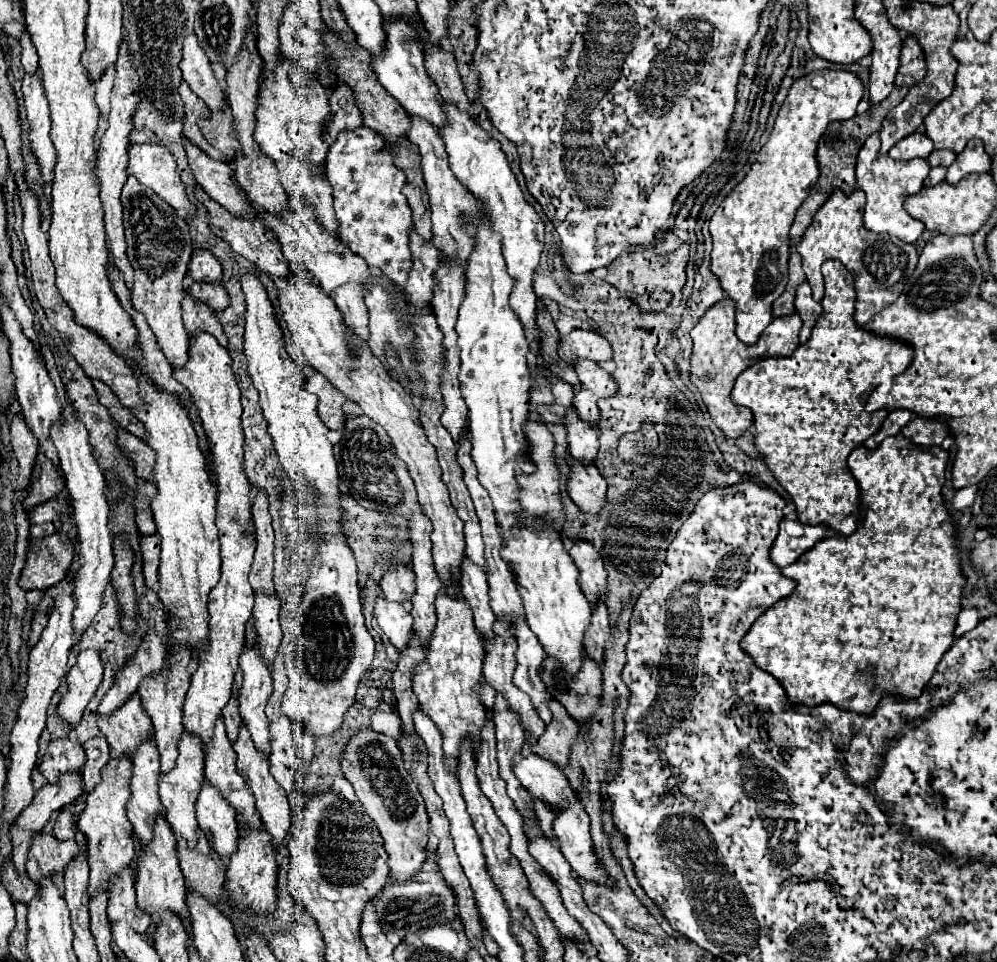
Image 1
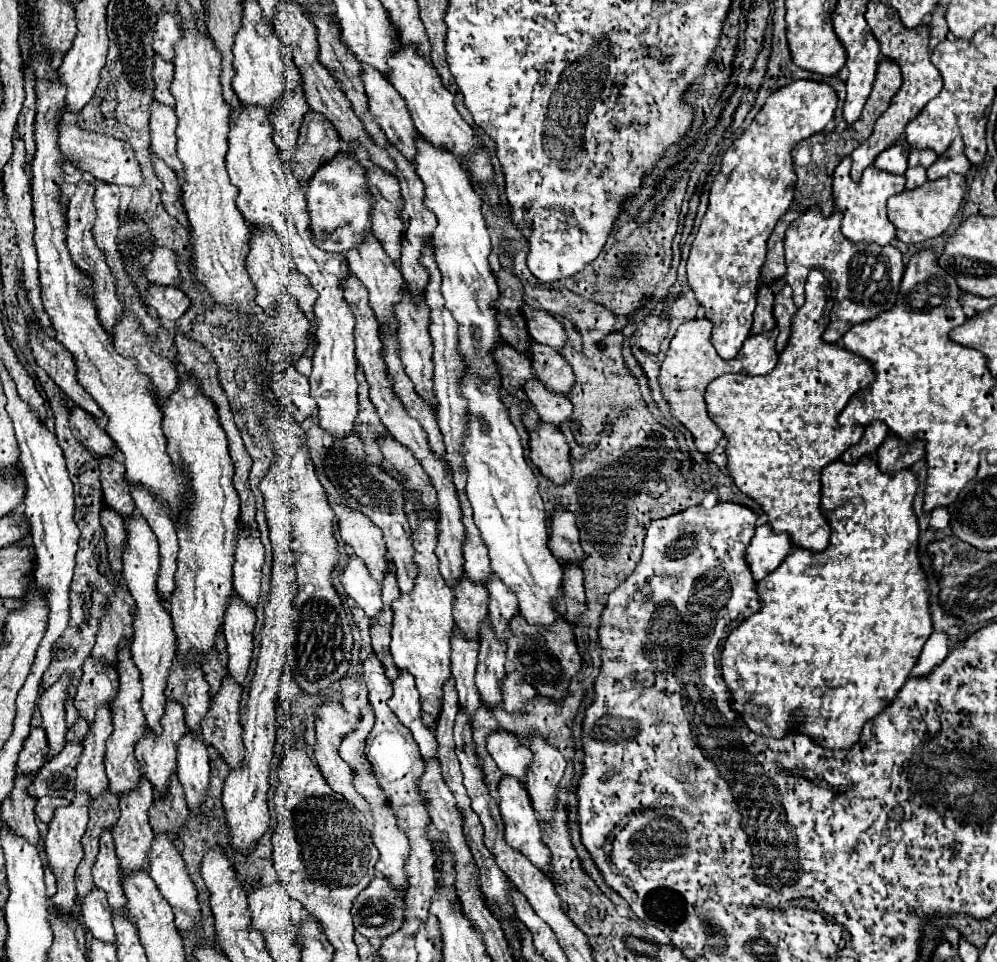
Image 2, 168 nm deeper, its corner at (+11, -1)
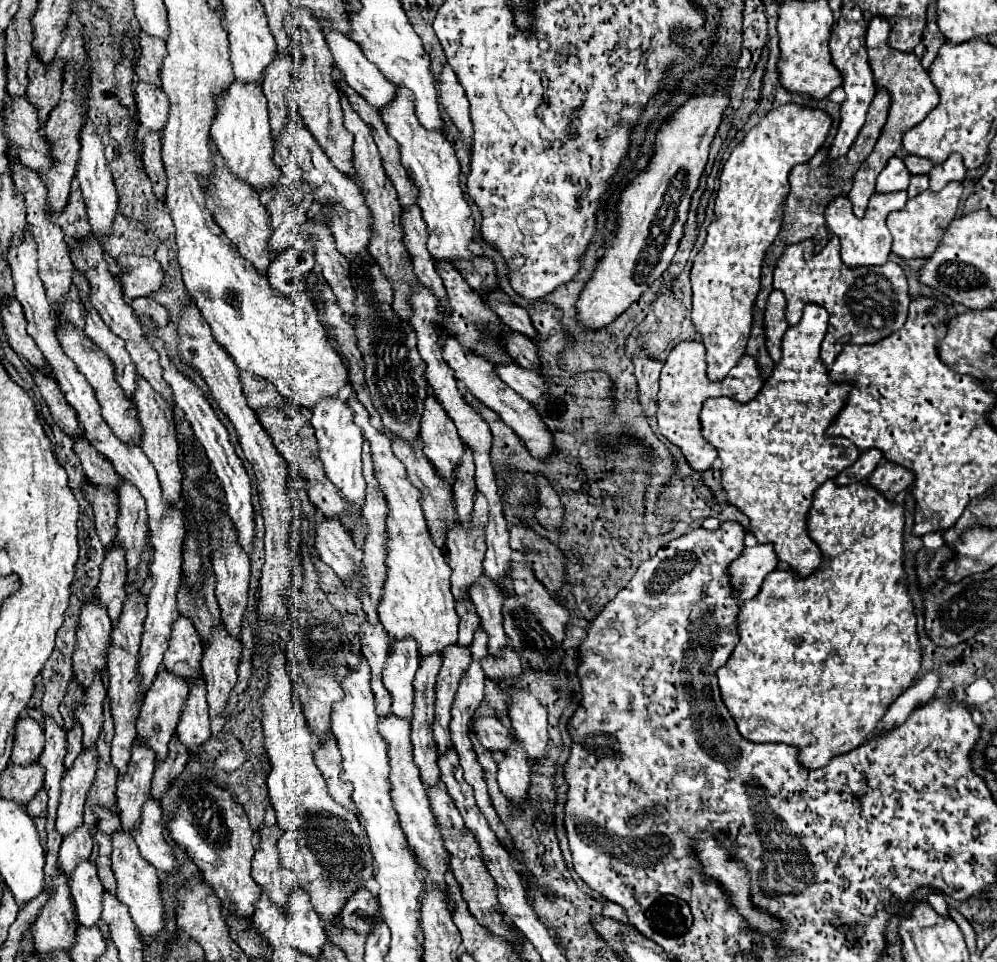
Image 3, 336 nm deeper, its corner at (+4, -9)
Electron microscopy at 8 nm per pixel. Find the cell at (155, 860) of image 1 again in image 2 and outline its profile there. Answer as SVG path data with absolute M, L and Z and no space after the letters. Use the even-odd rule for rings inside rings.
M140 778L138 786L136 786L136 790L132 790L132 794L120 794L120 818L118 818L116 826L112 828L112 836L114 836L114 846L116 846L120 866L122 866L122 870L126 870L126 874L148 866L146 852L152 842L152 828L148 824L148 808L152 806L152 798L154 798L154 788L146 778Z

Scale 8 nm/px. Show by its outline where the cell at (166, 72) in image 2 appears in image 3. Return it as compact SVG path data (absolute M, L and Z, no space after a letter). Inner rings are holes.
M141 32L141 58L135 66L135 74L141 82L147 82L147 84L155 84L155 88L161 88L161 80L159 80L159 74L161 74L161 64L165 58L167 50L165 50L165 42L159 42L157 38L151 38L149 34L143 34Z

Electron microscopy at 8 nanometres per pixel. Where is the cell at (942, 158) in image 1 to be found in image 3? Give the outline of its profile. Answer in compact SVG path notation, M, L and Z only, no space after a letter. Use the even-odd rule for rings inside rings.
M905 156L903 162L911 174L927 174L933 168L933 162L919 156Z

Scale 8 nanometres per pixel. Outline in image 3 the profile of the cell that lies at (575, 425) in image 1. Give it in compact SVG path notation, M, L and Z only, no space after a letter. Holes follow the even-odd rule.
M519 364L497 366L495 370L509 388L513 388L519 396L523 396L529 402L537 402L547 394L547 382L545 378L541 378L541 374L523 370Z

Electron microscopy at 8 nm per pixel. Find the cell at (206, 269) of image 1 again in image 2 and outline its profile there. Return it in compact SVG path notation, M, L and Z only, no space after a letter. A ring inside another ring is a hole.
M168 248L152 250L152 262L144 270L148 274L150 284L164 284L164 286L178 286L180 272L176 268L176 254Z

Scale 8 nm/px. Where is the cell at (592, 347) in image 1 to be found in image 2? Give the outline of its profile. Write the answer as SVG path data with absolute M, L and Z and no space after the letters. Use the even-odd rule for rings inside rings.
M524 304L520 310L524 314L528 332L536 342L552 346L554 350L568 344L562 324L558 320L554 320L546 310L540 310L540 308L534 308L534 306L528 306L528 304Z

